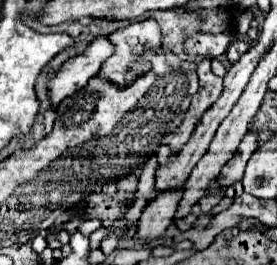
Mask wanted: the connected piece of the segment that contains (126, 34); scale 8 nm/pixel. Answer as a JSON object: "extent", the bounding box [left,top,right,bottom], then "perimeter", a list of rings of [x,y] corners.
{"extent":[100,17,160,85],"perimeter":[[[154,17],[134,21],[128,27],[110,33],[110,41],[116,45],[116,51],[114,57],[102,65],[100,77],[106,77],[116,85],[126,85],[134,75],[146,71],[134,63],[140,61],[138,57],[142,55],[144,47],[156,49],[160,45],[160,37],[160,25]]]}

